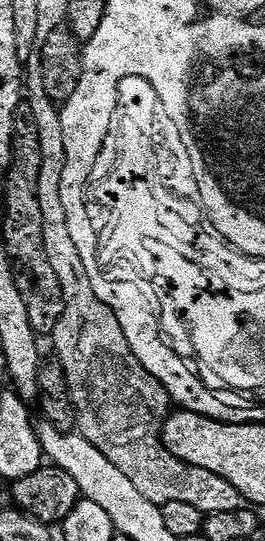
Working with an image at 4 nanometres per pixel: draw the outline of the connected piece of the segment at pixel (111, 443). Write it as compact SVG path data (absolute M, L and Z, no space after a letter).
M40 47L31 50L31 58L23 64L23 84L27 89L28 115L35 125L35 131L39 138L39 150L41 151L41 169L39 170L39 210L43 210L43 247L47 249L47 258L51 258L51 266L55 270L55 278L59 278L59 286L63 286L63 298L65 309L63 318L59 318L59 326L51 334L53 348L57 351L55 360L65 371L67 386L70 390L71 402L74 404L74 412L77 415L77 428L79 435L107 462L112 462L122 474L127 474L127 479L139 489L139 494L147 498L155 505L167 502L187 502L187 506L195 506L195 510L206 514L214 512L223 514L236 508L242 507L243 501L239 490L227 482L227 478L219 478L219 474L211 474L211 470L199 470L199 466L184 464L182 460L169 453L161 442L161 430L165 427L165 419L171 414L169 408L170 389L160 384L131 354L131 346L127 346L127 337L123 335L123 326L119 326L119 318L106 304L101 301L99 294L95 294L91 286L91 274L87 274L87 259L79 254L74 239L71 238L68 222L68 208L63 206L63 195L60 194L60 183L63 182L63 168L65 164L65 152L63 142L63 122L58 105L43 90L43 62L41 61Z

